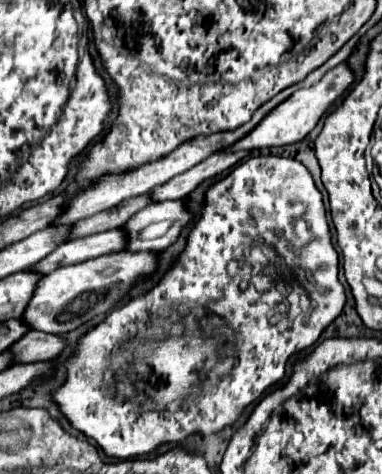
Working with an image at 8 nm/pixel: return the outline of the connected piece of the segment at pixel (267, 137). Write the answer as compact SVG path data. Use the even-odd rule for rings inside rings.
M340 64L336 68L332 68L330 72L326 72L322 76L322 80L310 88L302 88L296 90L290 98L286 98L282 104L278 104L274 110L270 110L258 124L258 128L254 128L250 134L246 134L244 138L240 138L238 142L234 142L232 146L228 146L222 152L240 152L240 150L260 150L260 148L272 148L272 146L284 146L284 144L294 144L298 140L302 140L304 136L308 136L312 132L312 128L318 124L318 120L322 118L322 114L328 110L328 106L344 94L344 90L354 82L354 74L350 72L350 68L346 64Z

